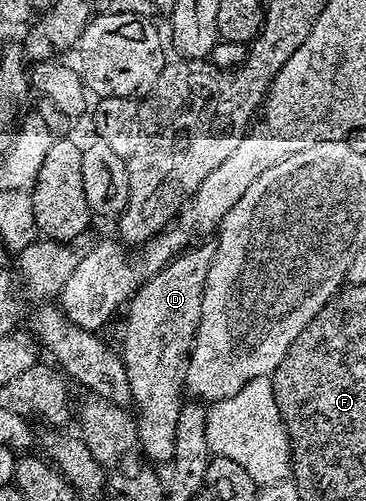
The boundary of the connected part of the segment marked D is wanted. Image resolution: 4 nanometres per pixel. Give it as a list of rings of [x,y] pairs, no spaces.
[[[201,242],[186,248],[180,256],[174,256],[168,266],[145,281],[127,305],[129,317],[125,320],[125,345],[119,349],[119,355],[125,363],[127,382],[131,382],[132,407],[137,408],[137,412],[135,411],[137,443],[140,451],[145,451],[145,456],[149,460],[169,462],[173,459],[176,422],[183,405],[185,361],[189,359],[189,350],[193,347],[193,335],[197,333],[199,326],[205,279],[207,270],[211,270],[213,250],[214,245],[209,242]]]

